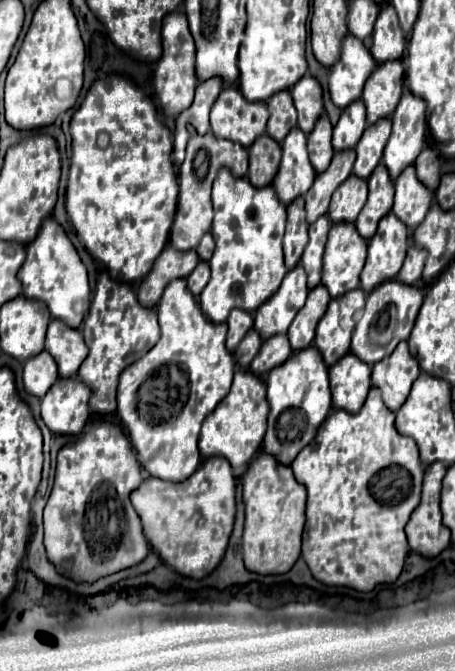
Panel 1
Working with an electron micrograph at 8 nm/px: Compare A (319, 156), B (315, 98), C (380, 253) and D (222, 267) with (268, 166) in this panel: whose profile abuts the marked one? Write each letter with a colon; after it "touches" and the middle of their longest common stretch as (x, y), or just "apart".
A: apart
B: apart
C: apart
D: touches (256, 186)

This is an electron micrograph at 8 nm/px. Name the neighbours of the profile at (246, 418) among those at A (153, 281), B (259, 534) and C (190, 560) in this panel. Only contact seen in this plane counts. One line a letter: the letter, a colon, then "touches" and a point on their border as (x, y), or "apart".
A: apart
B: touches (252, 459)
C: touches (224, 457)

